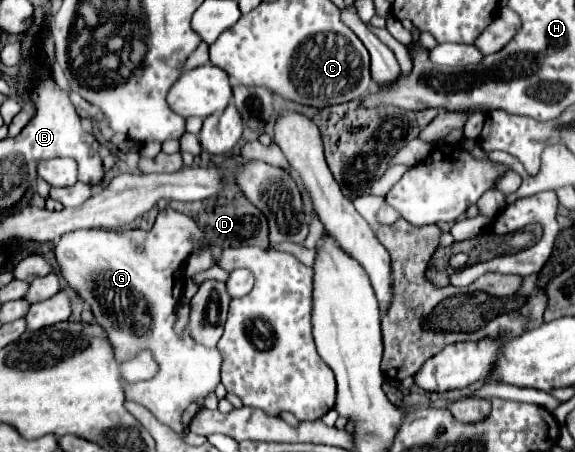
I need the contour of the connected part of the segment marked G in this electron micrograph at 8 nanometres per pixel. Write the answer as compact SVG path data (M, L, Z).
M168 206L166 210L160 210L160 212L158 212L158 218L156 218L152 230L148 230L148 232L146 232L146 230L140 230L140 228L138 228L138 230L96 230L96 228L92 228L92 230L84 230L84 234L66 234L66 236L62 236L62 238L56 242L56 246L54 246L54 258L56 258L56 262L58 262L60 276L62 276L62 278L68 282L68 286L84 300L84 304L94 312L96 322L102 326L102 330L106 332L106 338L108 338L110 346L114 348L114 358L120 360L120 362L126 362L126 360L136 358L138 352L148 350L148 352L152 352L152 356L154 356L154 360L156 360L156 364L158 364L158 372L156 372L154 378L150 378L150 380L140 380L140 382L134 382L134 384L128 384L128 382L124 384L126 400L132 400L132 402L142 404L142 406L148 408L162 424L166 424L168 428L172 428L172 430L178 432L178 434L184 434L184 432L188 430L188 424L192 422L192 418L196 416L196 412L202 408L202 402L204 402L206 394L212 392L212 390L216 388L216 384L220 382L220 364L222 364L220 352L218 352L216 348L204 348L204 346L196 344L196 342L188 336L188 330L186 330L184 336L180 336L180 338L174 334L176 306L178 306L180 292L182 292L182 284L180 284L180 280L176 280L176 274L178 274L182 262L192 254L192 238L202 240L202 242L208 242L208 240L204 238L204 234L200 232L200 228L196 226L194 220L190 220L188 216L184 216L184 214L180 214L180 212L176 212L176 210L172 210L172 208Z

